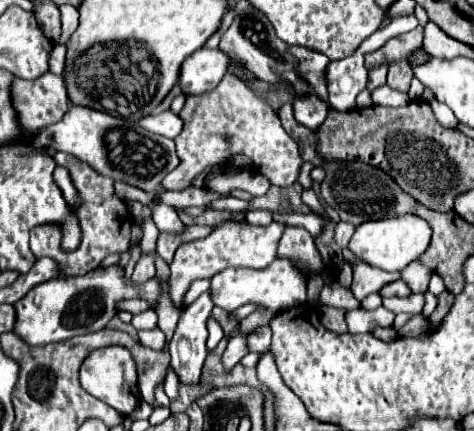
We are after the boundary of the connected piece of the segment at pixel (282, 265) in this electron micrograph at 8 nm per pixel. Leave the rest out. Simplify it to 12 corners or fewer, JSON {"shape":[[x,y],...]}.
{"shape":[[289,258],[265,270],[225,268],[211,300],[291,310],[305,304],[307,278]]}

